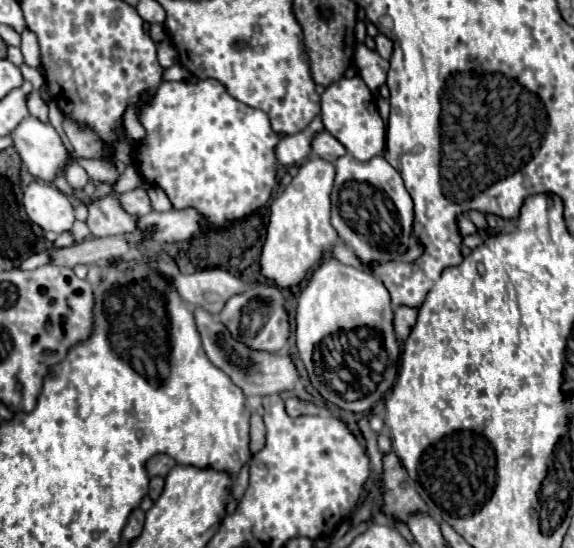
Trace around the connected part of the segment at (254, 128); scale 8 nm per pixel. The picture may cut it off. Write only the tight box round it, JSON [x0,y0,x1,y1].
[136,78,278,226]

